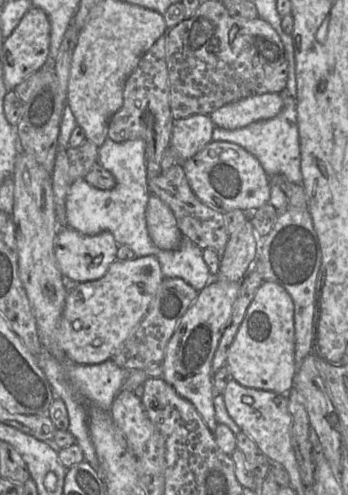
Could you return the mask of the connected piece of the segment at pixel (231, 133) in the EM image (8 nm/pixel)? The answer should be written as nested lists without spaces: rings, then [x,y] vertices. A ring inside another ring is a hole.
[[[287,91],[280,94],[283,96],[283,108],[278,115],[270,119],[253,122],[235,130],[226,130],[215,126],[212,140],[238,144],[257,158],[269,176],[282,174],[293,183],[303,184],[296,99]]]

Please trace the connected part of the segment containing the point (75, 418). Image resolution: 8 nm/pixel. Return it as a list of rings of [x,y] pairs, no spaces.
[[[44,349],[37,356],[37,364],[51,386],[54,399],[59,398],[66,405],[69,416],[68,431],[75,437],[76,444],[82,449],[84,460],[101,476],[101,466],[88,428],[88,407],[96,406],[104,411],[110,411],[113,400],[122,389],[128,371],[130,370],[120,368],[112,359],[93,365],[81,365],[73,362],[59,363]]]

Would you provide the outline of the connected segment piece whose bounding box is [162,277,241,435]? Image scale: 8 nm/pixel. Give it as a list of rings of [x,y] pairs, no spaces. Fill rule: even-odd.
[[[213,278],[180,319],[171,336],[162,361],[162,378],[183,398],[190,401],[214,435],[218,424],[214,409],[212,360],[219,341],[228,326],[233,305],[238,297],[241,283]]]

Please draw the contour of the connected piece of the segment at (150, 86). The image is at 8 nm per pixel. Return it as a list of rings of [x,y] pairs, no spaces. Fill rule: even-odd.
[[[166,34],[143,55],[124,84],[123,106],[110,119],[108,137],[120,143],[142,139],[146,143],[147,181],[161,172],[161,161],[171,144],[174,119],[170,109],[169,75],[166,61]]]

